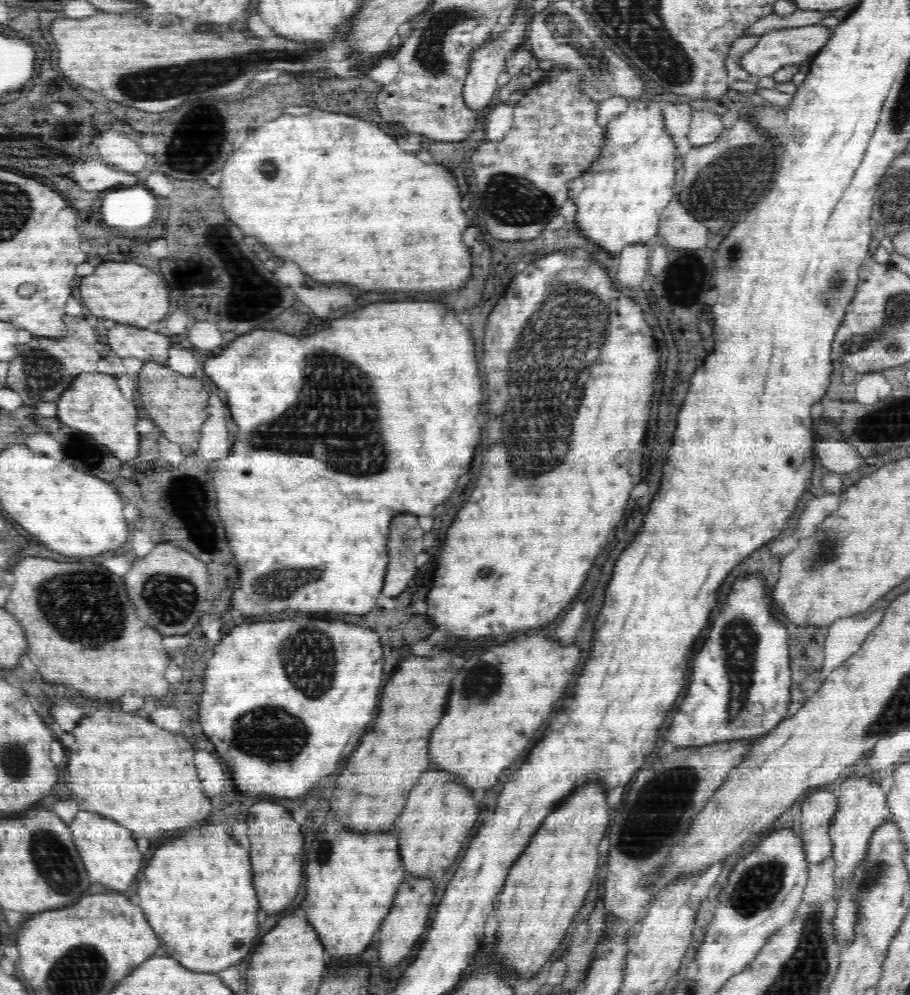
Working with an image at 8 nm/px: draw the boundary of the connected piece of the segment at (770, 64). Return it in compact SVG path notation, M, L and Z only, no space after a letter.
M809 25L797 28L774 29L759 37L758 42L745 55L739 58L740 68L746 69L753 77L773 76L783 66L802 64L816 56L826 42L830 32L824 25Z

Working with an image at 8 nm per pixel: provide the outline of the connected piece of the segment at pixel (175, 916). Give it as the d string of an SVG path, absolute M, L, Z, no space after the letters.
M222 826L184 830L182 836L158 848L138 884L138 896L146 920L158 934L166 952L174 954L174 958L178 958L182 966L190 966L190 970L210 970L216 974L238 964L252 950L252 940L258 934L258 900L252 888L250 858L248 852L236 844Z

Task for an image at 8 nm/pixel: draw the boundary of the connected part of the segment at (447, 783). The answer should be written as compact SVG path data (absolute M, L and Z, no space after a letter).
M430 770L422 774L410 792L406 808L398 818L398 842L402 842L402 858L406 858L408 874L432 875L454 864L478 816L478 808L462 782L466 784L460 775Z

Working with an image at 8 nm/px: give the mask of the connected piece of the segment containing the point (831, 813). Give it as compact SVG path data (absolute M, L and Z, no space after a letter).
M828 791L811 793L801 803L801 833L803 854L807 864L821 864L831 856L829 830L837 811L837 795Z

